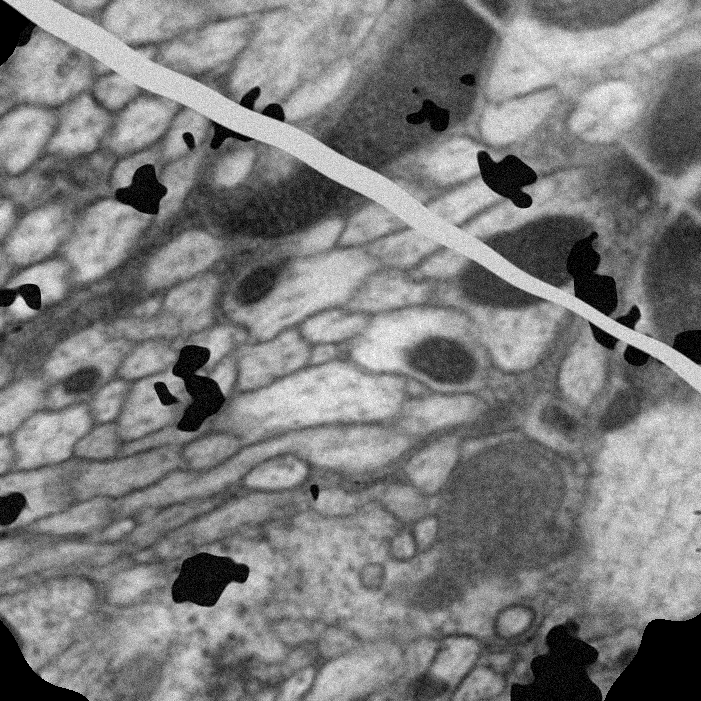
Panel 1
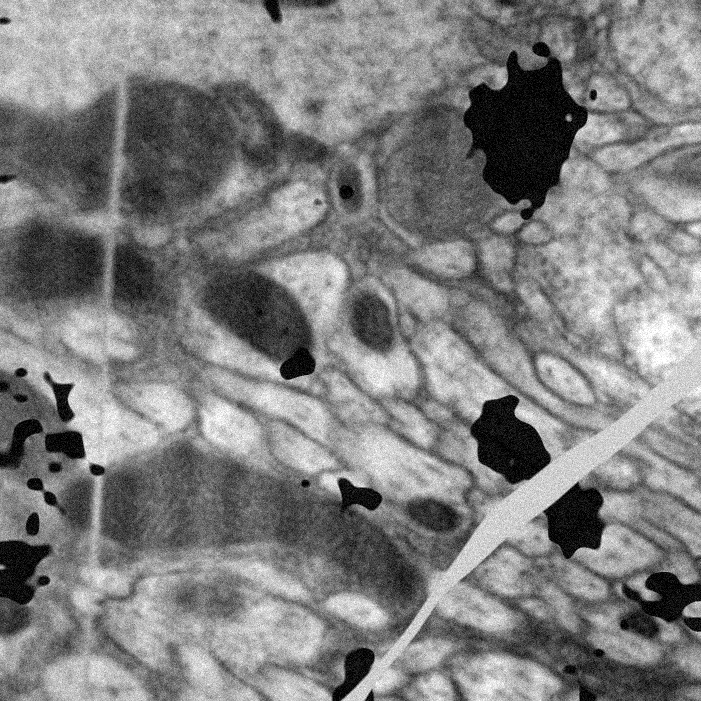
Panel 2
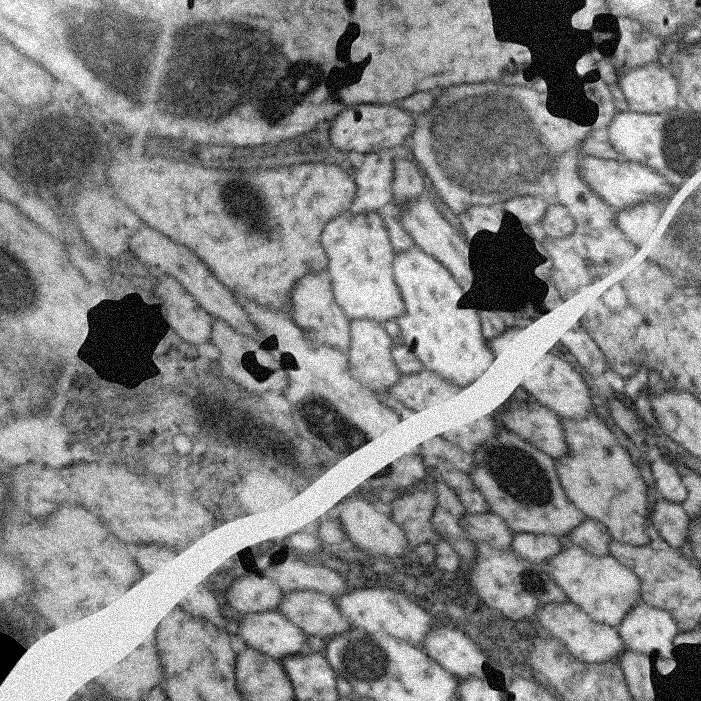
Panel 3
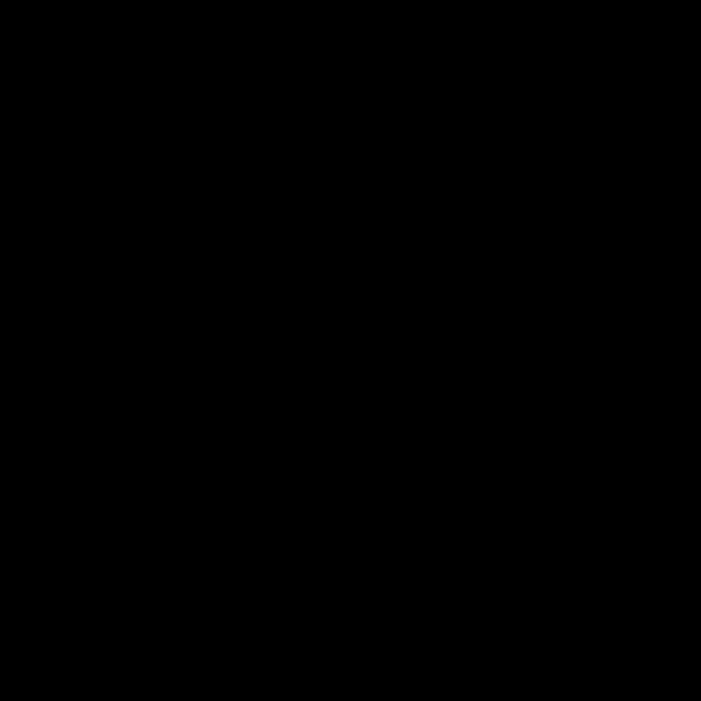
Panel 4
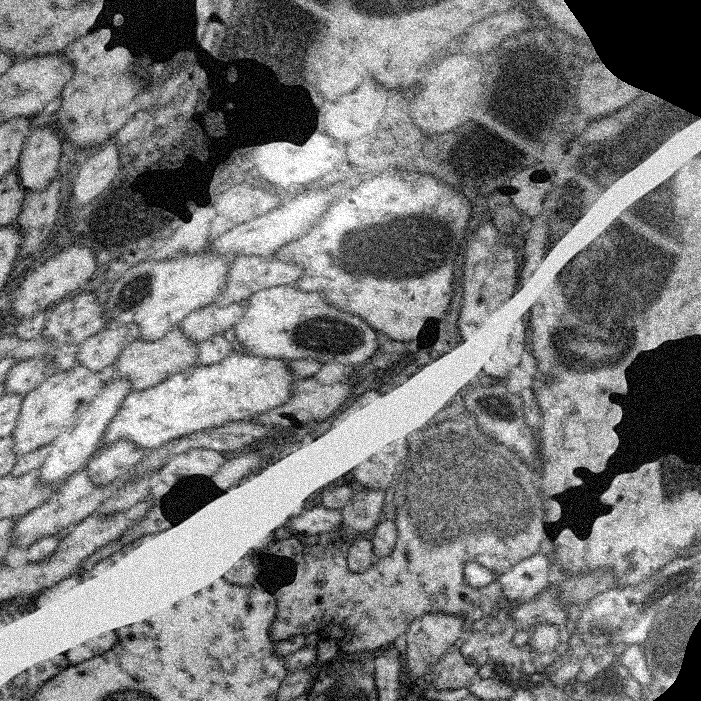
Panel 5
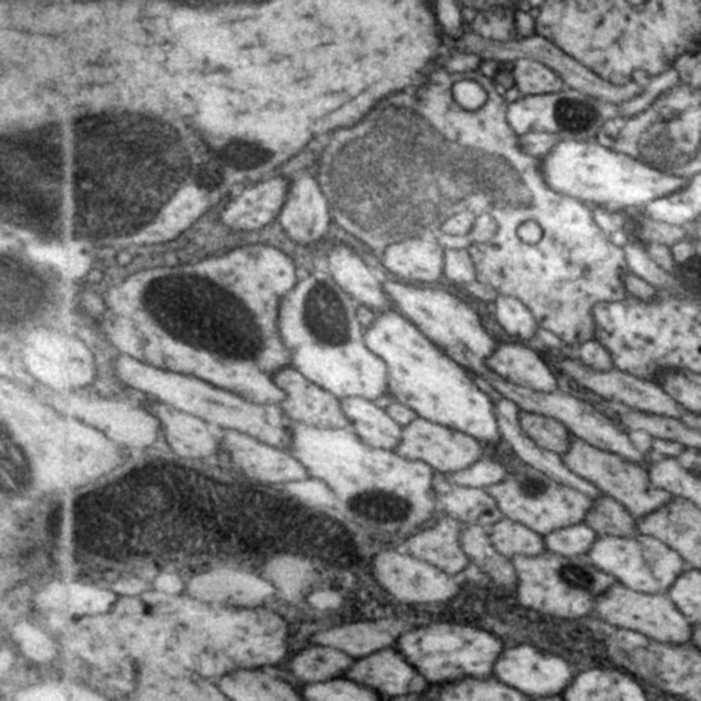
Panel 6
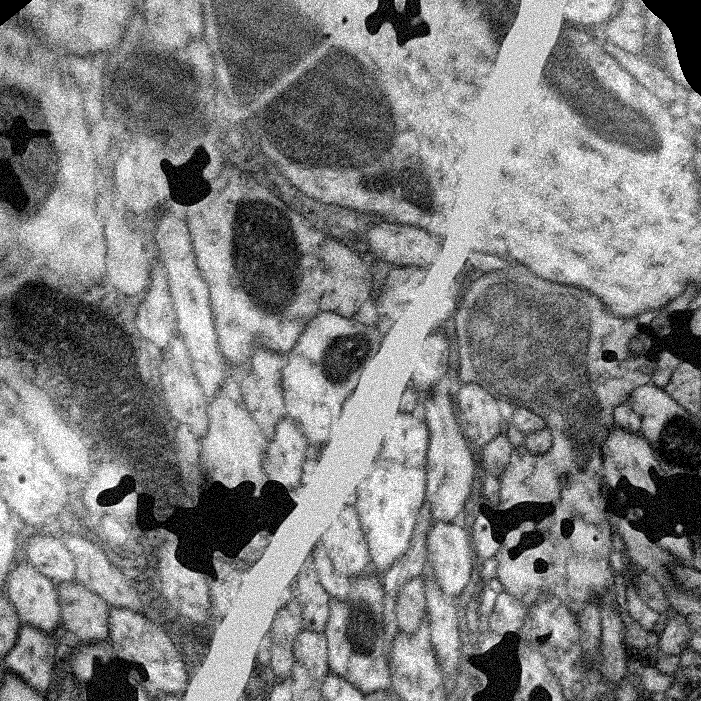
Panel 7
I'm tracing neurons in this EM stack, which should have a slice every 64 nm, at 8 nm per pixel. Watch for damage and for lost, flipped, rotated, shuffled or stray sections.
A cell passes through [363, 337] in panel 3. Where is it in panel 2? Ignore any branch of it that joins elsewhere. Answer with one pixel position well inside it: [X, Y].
[409, 421]

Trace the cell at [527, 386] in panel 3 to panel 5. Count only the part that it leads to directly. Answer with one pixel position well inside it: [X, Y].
[185, 468]

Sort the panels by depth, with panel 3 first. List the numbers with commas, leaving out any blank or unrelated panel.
3, 7, 6, 1, 2, 5

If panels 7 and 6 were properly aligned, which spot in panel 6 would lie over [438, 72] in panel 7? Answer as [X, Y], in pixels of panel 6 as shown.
[165, 61]

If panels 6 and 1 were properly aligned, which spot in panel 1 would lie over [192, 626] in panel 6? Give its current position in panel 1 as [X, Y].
[317, 35]

